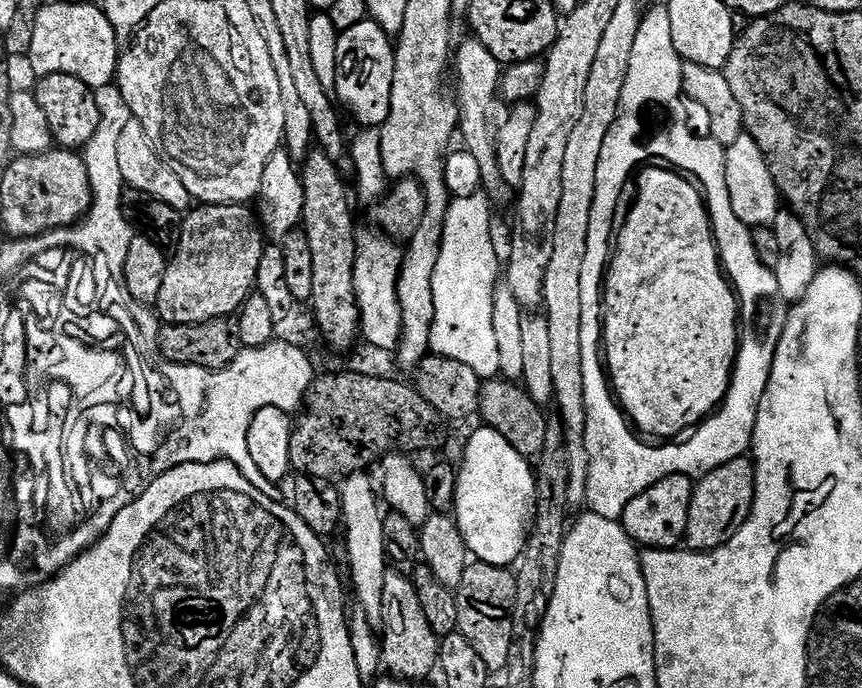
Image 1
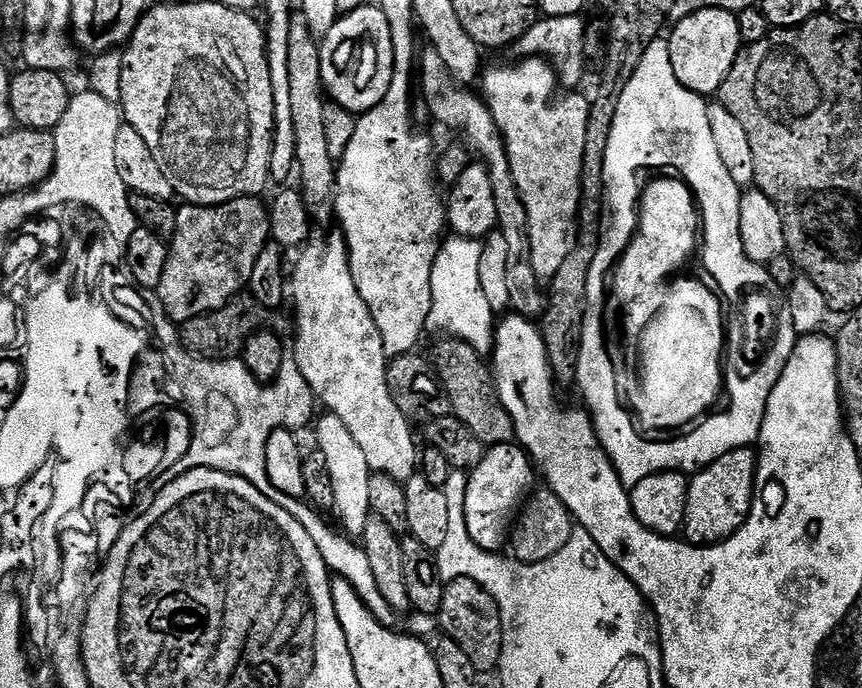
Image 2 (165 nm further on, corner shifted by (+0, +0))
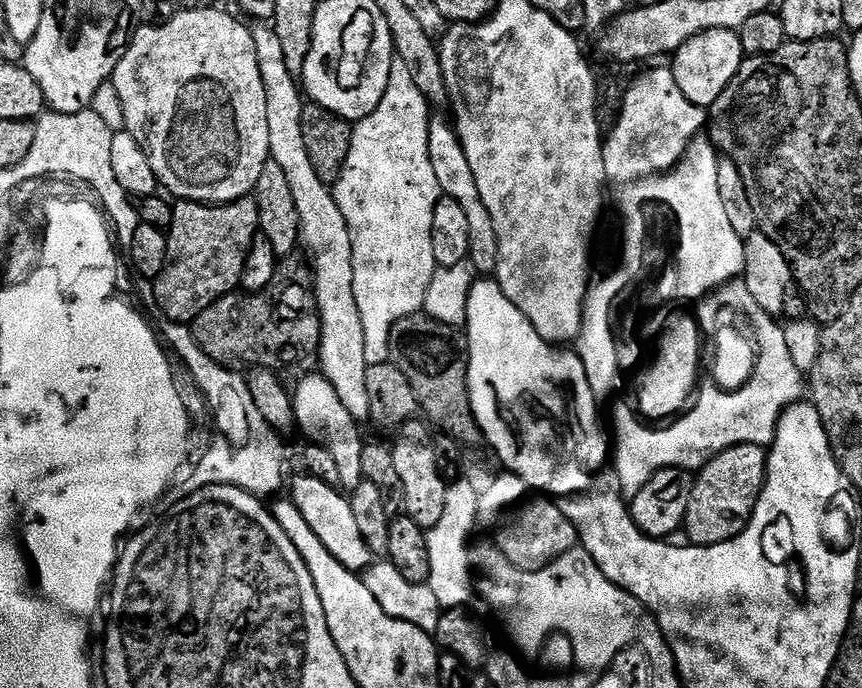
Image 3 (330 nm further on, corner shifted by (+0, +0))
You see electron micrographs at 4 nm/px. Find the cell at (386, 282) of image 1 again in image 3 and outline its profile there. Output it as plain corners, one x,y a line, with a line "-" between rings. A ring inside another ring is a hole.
399,58
393,59
386,94
375,110
353,127
350,154
334,185
338,209
346,220
353,244
353,292
365,332
367,365
389,363
390,330
394,322
415,316
423,309
427,288
438,269
434,258
432,227
434,210
442,193
438,178
434,175
434,166
430,164
428,108
430,102
422,90
418,90
414,74
410,74
410,66

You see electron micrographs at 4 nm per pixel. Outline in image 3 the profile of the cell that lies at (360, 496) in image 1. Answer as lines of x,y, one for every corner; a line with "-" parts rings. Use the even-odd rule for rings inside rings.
321,374
304,376
300,385
294,388
292,405
296,411
296,422
299,431
304,431
309,436
308,440
313,444
325,447
331,453
331,457
338,462
339,487
351,490
360,485
364,479
362,474
362,450
364,449
365,437
360,437
361,425
351,416
350,411
342,404
338,393

